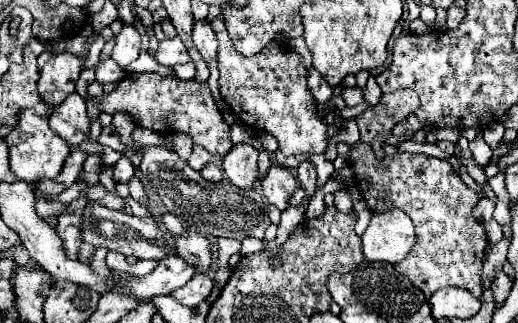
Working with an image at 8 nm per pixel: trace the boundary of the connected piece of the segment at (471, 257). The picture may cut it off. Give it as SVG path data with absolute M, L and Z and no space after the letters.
M356 141L350 149L350 167L354 169L364 201L374 213L400 209L416 227L416 245L394 269L420 287L428 299L442 287L462 287L480 299L480 273L488 239L482 223L472 217L478 195L462 183L452 165L446 159L410 153L378 159L368 143Z

